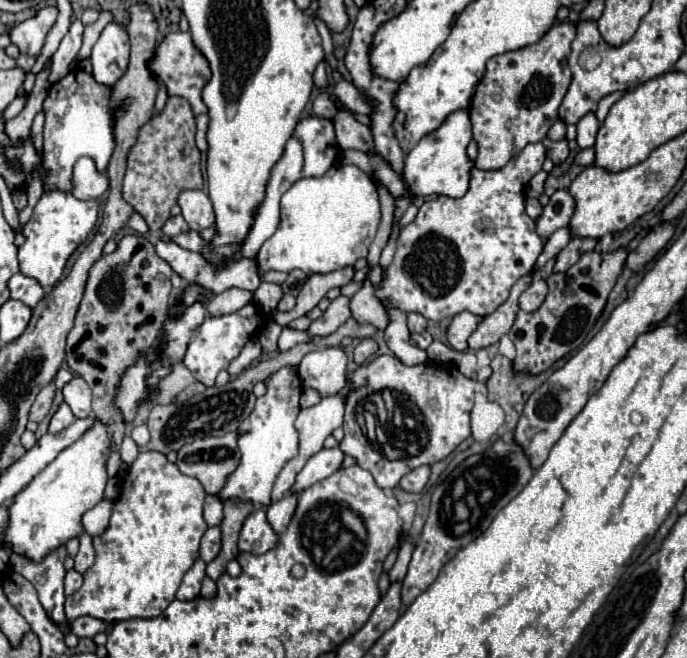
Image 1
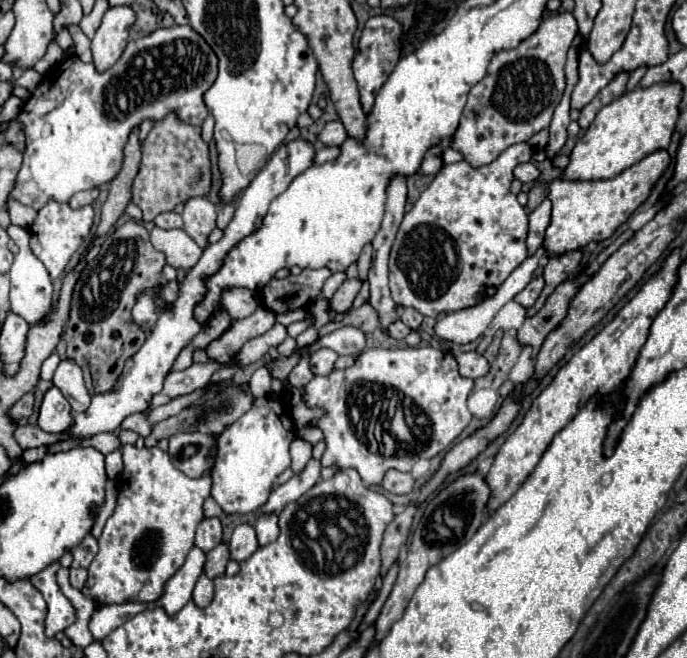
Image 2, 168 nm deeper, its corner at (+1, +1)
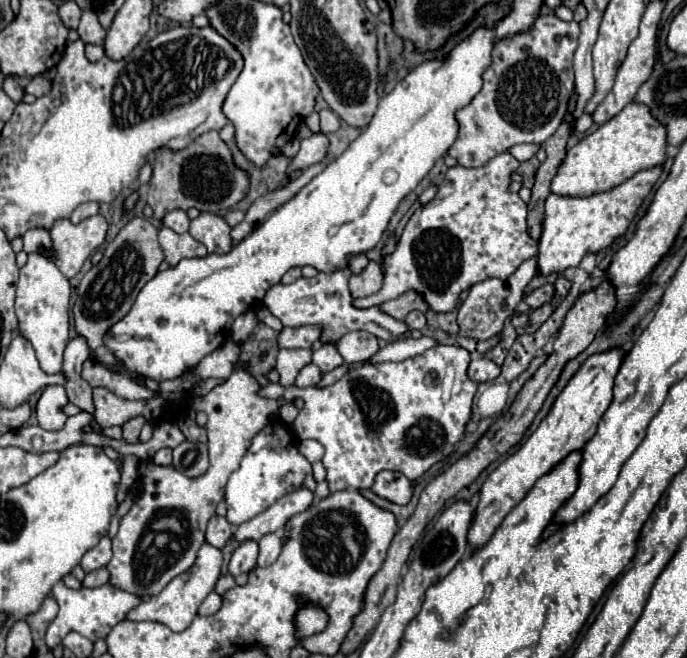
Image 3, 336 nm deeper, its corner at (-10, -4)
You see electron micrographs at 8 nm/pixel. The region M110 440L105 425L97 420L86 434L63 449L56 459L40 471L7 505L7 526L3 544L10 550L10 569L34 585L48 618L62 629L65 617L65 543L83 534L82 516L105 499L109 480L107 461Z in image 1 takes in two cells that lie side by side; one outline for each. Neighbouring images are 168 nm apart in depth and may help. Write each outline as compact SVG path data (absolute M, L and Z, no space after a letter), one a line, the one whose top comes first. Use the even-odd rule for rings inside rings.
M97 420L81 439L63 449L8 503L7 526L2 538L4 546L36 564L69 539L83 534L82 516L105 499L109 456L110 440L106 427Z
M65 545L44 557L41 563L31 563L14 552L9 552L10 569L17 571L34 585L40 603L44 606L48 618L62 629L67 625L65 617L64 560L67 559Z

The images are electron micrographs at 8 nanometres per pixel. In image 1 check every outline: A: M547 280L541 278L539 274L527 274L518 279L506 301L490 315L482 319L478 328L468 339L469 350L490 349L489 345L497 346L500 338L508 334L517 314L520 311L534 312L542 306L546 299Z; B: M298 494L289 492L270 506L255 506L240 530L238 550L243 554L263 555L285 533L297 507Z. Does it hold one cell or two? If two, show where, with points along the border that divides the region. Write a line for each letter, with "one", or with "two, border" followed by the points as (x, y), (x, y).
A: two, border (533, 274), (529, 284), (517, 299), (517, 305), (520, 310)
B: two, border (265, 508), (266, 522), (278, 535)

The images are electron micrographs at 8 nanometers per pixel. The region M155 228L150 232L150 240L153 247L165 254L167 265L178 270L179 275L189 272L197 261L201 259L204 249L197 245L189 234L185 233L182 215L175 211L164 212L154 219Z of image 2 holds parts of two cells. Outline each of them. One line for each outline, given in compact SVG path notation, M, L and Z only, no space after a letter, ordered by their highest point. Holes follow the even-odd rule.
M175 211L164 212L159 214L154 219L155 226L162 230L184 229L182 215L176 214Z
M155 226L150 232L150 240L154 248L165 254L167 265L177 269L179 275L189 272L204 252L185 229L162 230Z

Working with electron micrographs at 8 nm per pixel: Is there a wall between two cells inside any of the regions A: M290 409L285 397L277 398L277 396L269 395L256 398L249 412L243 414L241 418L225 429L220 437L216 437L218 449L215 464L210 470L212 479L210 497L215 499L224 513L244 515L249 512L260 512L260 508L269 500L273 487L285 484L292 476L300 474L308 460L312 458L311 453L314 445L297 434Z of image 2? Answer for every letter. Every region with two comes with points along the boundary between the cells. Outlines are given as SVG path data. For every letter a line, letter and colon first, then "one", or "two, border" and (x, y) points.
A: two, border (297, 434), (290, 441), (289, 454), (291, 461), (289, 466), (276, 478), (275, 484)

